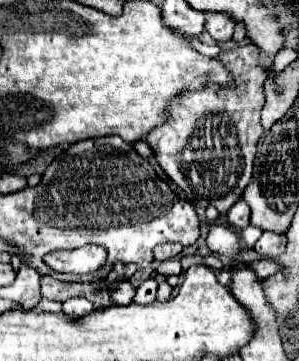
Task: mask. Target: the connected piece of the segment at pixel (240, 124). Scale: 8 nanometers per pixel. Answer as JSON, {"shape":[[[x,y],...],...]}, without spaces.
{"shape":[[[229,44],[229,48],[231,50],[223,50],[217,58],[221,58],[233,74],[233,86],[217,88],[217,84],[207,84],[203,90],[181,92],[181,96],[169,104],[169,122],[147,136],[163,172],[185,196],[187,190],[191,190],[189,202],[195,208],[215,206],[219,216],[225,216],[229,208],[241,200],[241,192],[251,180],[257,154],[255,144],[263,132],[259,122],[259,112],[265,104],[263,82],[271,72],[261,64],[261,50],[255,44]]]}

